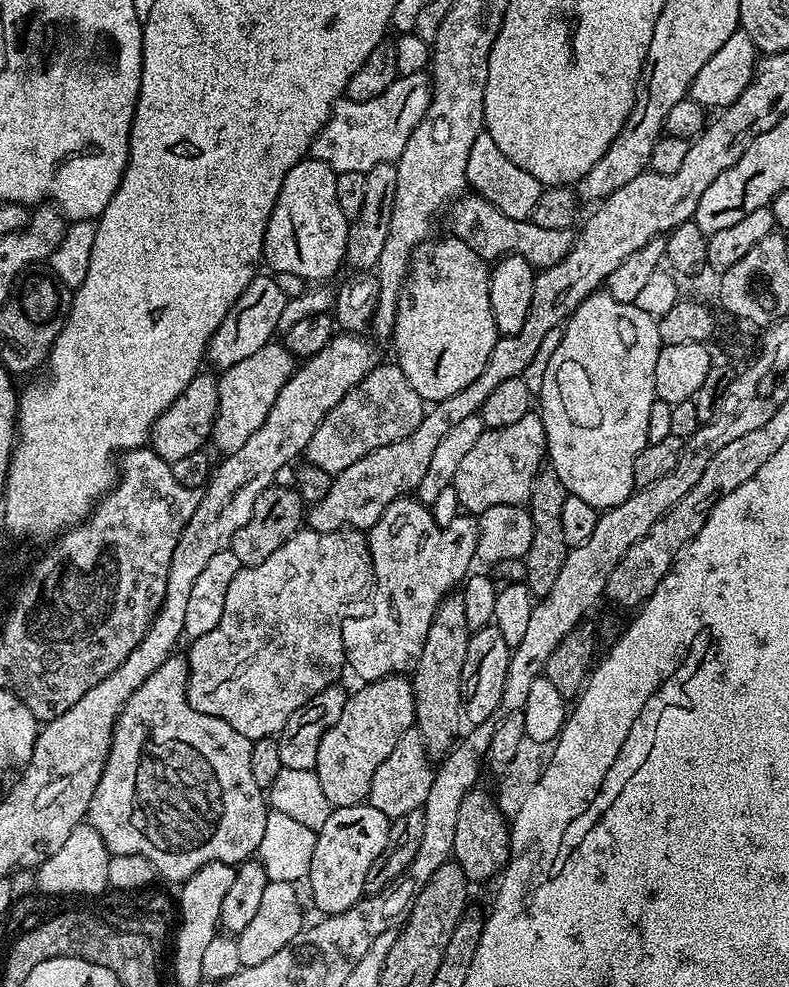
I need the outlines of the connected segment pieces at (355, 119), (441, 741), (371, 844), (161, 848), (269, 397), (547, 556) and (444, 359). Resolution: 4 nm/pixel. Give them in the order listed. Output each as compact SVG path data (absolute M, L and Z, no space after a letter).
M427 71L409 76L397 76L395 82L378 98L358 102L341 98L322 130L314 138L311 159L326 162L338 172L369 172L379 164L393 163L406 150L414 126L422 122L432 97L432 81Z
M453 590L442 598L434 612L434 622L430 622L430 630L426 633L426 646L422 646L422 654L410 676L416 707L414 726L422 734L428 755L432 758L447 756L462 732L460 683L469 635L463 591Z
M366 802L332 809L326 824L316 832L314 858L310 858L306 877L306 885L320 914L342 914L342 910L350 910L365 895L366 874L370 874L370 866L374 866L378 854L386 850L389 827L388 816Z
M172 654L168 660L162 662L162 666L158 666L158 670L154 670L154 674L150 674L142 682L142 686L138 686L138 690L134 690L134 694L130 694L126 706L120 711L120 717L116 720L116 729L112 735L110 754L106 758L106 766L102 770L102 778L98 778L94 798L88 807L87 823L92 824L94 830L98 830L98 834L102 834L102 842L106 842L111 855L142 854L142 858L149 860L161 877L165 876L168 880L176 880L175 882L188 880L199 868L210 862L239 866L259 853L262 833L266 830L266 818L270 811L265 793L251 778L252 745L253 741L238 734L238 730L234 730L234 726L222 722L222 718L207 716L189 706L188 661L183 655Z
M269 342L266 346L262 346L262 350L250 354L250 358L242 358L242 362L234 362L234 366L223 369L219 373L217 414L210 440L212 444L216 443L220 454L239 450L246 443L246 438L250 438L250 434L254 434L254 430L258 430L258 426L262 426L262 422L266 422L266 414L270 414L270 406L274 406L274 402L278 398L278 390L282 390L282 386L286 386L286 382L292 377L297 367L297 357L293 356L283 343Z
M550 466L540 469L534 478L534 486L530 488L530 513L533 520L533 537L530 548L523 557L525 564L525 581L533 597L547 595L558 579L558 570L562 570L562 562L566 562L569 547L562 534L562 502L566 502L568 491L562 486L562 478Z
M430 238L412 251L408 279L398 298L396 324L390 337L391 343L396 343L395 363L426 402L445 400L458 394L458 390L466 390L466 386L486 370L490 350L494 350L498 339L494 314L490 310L489 265L466 242L447 239Z

